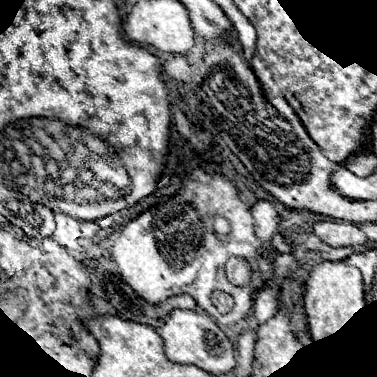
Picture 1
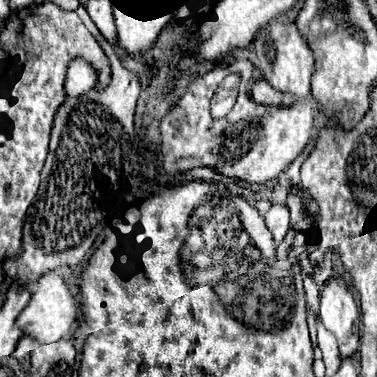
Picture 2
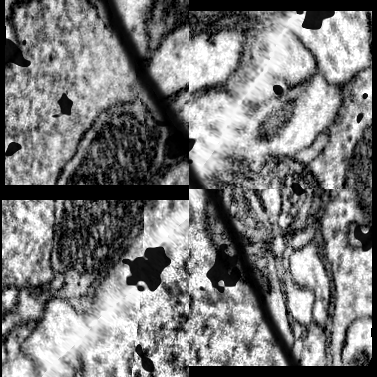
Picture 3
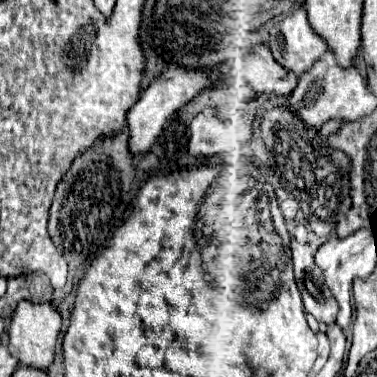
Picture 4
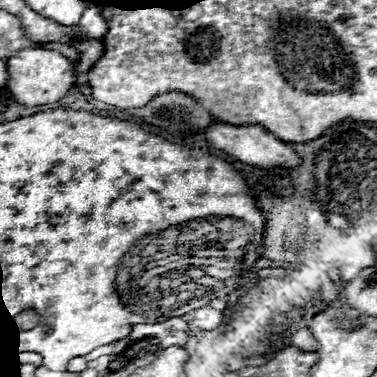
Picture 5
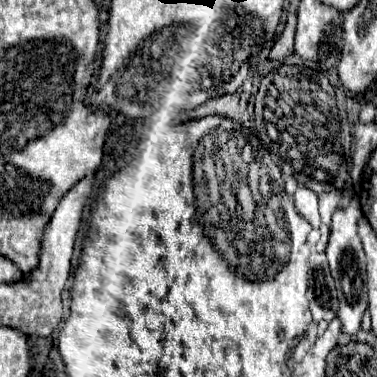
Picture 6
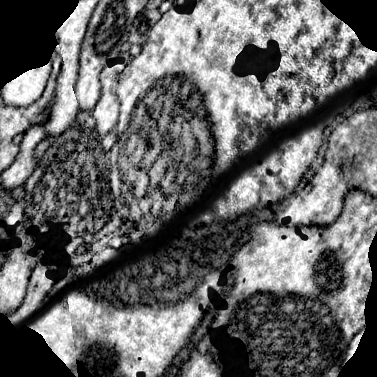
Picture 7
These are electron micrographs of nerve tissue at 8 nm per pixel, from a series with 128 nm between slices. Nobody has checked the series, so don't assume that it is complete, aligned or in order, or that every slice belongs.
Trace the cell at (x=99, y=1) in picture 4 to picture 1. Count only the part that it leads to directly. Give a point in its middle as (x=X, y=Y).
(x=331, y=233)

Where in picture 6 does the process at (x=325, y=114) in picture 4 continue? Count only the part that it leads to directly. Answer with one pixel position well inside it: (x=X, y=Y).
(x=369, y=30)

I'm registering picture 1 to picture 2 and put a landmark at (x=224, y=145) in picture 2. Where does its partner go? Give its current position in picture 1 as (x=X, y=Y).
(x=176, y=241)

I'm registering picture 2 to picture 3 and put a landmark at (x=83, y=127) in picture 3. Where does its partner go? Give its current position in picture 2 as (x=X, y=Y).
(x=58, y=127)

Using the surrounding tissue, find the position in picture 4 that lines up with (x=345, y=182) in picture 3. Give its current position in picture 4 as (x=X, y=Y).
(x=356, y=175)

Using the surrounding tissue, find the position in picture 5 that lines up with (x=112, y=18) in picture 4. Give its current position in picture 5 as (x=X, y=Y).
(x=376, y=104)

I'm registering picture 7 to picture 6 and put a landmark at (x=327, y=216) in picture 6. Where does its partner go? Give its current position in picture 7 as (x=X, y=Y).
(x=98, y=88)

